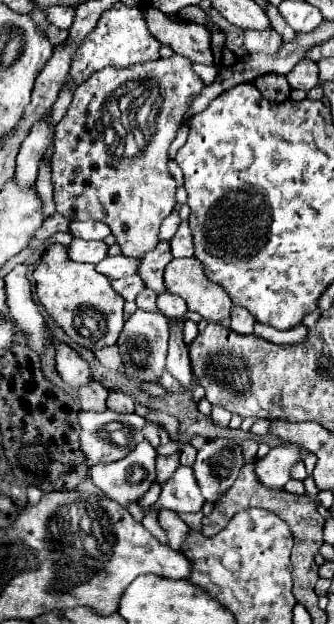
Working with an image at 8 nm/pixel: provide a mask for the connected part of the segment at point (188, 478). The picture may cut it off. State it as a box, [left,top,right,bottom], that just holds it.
[154,465,204,513]

